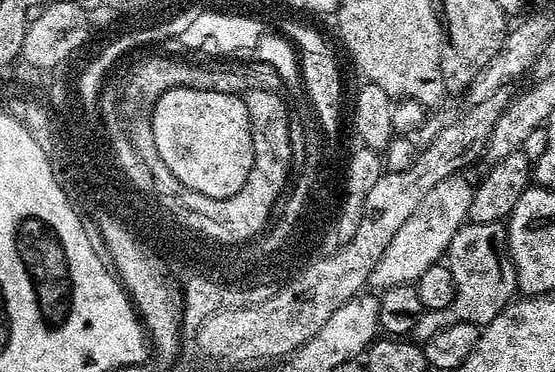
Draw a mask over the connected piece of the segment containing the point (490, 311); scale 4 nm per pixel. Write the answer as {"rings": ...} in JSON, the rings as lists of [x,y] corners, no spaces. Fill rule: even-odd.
{"rings":[[[464,223],[453,235],[445,254],[445,263],[451,268],[455,284],[453,303],[421,314],[415,324],[414,340],[427,341],[437,335],[439,329],[453,327],[453,323],[473,323],[482,327],[497,319],[497,315],[511,304],[517,289],[515,270],[510,260],[504,259],[508,253],[507,230],[502,224]],[[499,257],[503,257],[503,261]]]}

